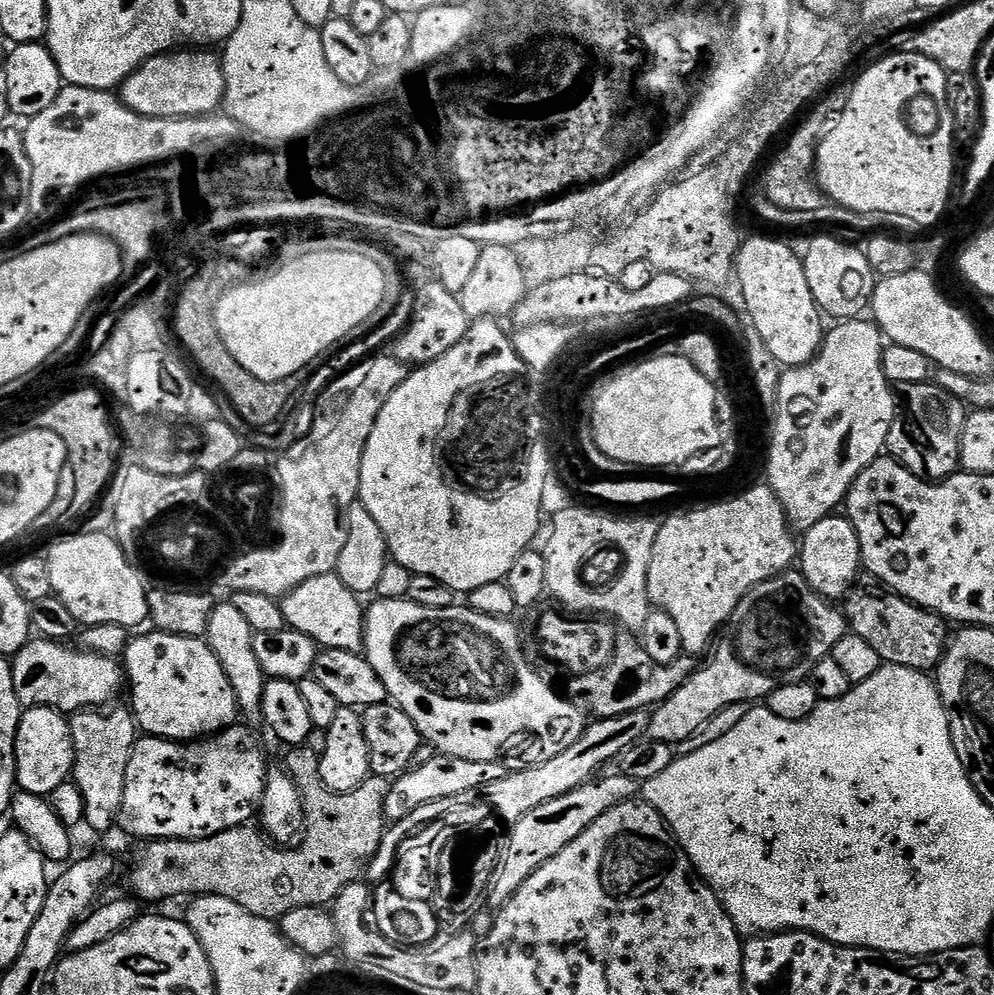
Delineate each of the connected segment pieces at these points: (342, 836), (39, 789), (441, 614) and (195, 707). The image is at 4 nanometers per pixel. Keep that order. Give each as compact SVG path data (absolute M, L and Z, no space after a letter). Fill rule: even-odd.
M292 746L287 749L283 767L296 782L296 788L304 800L305 829L302 833L304 844L277 846L259 827L245 826L222 830L209 840L150 840L136 852L136 865L132 868L132 888L135 899L172 900L175 896L221 896L238 902L242 910L250 910L258 918L273 922L299 908L328 906L339 897L365 871L372 856L379 848L386 831L384 803L390 787L389 777L373 776L361 788L353 792L332 792L324 786L320 777L320 752L312 746Z
M29 708L21 715L16 731L16 783L25 792L51 797L58 786L69 783L74 762L69 717L54 708Z
M407 598L373 601L367 605L364 618L363 655L374 666L374 674L382 678L389 701L412 719L421 737L427 743L429 740L439 755L487 764L517 760L517 765L531 766L558 758L584 733L585 709L563 695L560 697L532 669L524 657L520 632L511 619L478 614L467 606L430 610Z
M155 630L149 633L149 636L133 635L122 657L122 667L130 688L132 684L130 708L137 725L147 735L177 742L191 742L215 736L217 732L233 727L237 723L236 712L238 713L236 695L230 686L230 678L226 678L226 670L222 670L218 658L208 649L207 643L195 636L175 636Z

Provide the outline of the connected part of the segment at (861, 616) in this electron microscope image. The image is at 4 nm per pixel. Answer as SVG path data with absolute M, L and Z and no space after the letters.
M861 586L850 592L844 600L845 617L853 633L865 638L878 652L883 663L933 671L947 651L950 639L947 621L935 612L912 604L897 593L878 594L870 592L866 586Z

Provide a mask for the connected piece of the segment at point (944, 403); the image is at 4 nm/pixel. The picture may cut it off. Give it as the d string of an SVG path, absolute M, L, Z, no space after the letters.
M935 382L927 384L898 384L894 388L896 394L896 417L890 426L890 434L886 445L886 452L893 460L904 465L906 470L913 472L929 482L947 480L956 475L960 468L960 443L964 427L968 421L969 409L954 394Z

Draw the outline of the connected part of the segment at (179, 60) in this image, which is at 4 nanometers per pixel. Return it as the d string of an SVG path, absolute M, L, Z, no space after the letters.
M173 50L150 58L118 89L118 95L130 110L154 118L211 116L224 103L224 66L212 50Z

